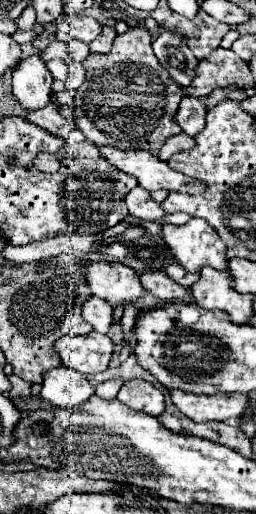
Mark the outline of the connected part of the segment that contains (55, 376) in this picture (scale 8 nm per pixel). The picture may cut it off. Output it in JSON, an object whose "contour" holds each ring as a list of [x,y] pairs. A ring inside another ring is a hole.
{"contour":[[[59,365],[43,373],[41,391],[39,391],[43,399],[65,409],[71,409],[87,401],[93,393],[95,389],[89,385],[89,381],[83,375],[75,373],[73,369],[67,369],[65,365]]]}

